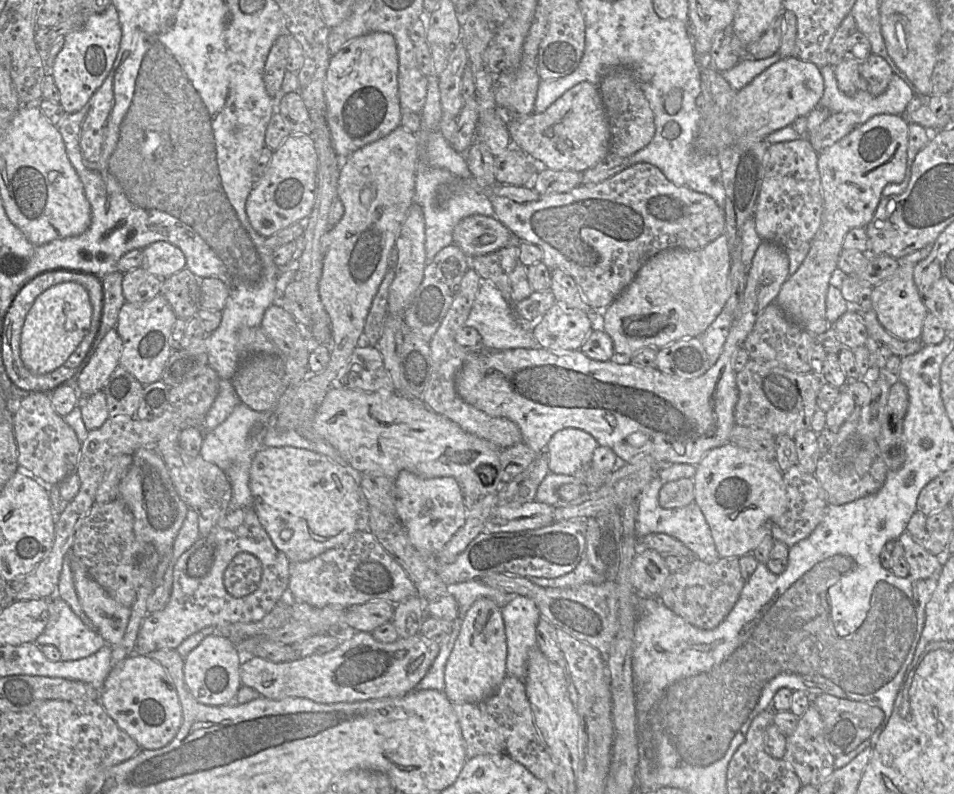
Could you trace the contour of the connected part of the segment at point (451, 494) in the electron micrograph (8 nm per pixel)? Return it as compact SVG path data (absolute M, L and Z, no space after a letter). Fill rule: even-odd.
M402 470L394 479L396 517L406 530L413 547L436 555L464 525L468 512L463 493L454 477L424 478Z

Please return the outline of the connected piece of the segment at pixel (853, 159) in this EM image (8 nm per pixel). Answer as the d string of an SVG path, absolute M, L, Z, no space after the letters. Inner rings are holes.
M878 114L870 118L865 123L856 126L847 136L818 153L818 171L820 174L823 199L821 225L815 237L811 241L810 250L803 263L800 265L798 270L793 275L790 275L788 279L783 283L779 291L779 294L775 300L775 303L783 310L785 315L791 321L798 324L800 327L802 327L804 330L806 330L808 333L810 333L812 336L816 338L822 335L824 332L826 332L829 327L832 327L832 324L830 324L826 318L826 295L828 287L830 286L831 277L836 271L836 269L838 269L838 260L843 251L843 240L846 234L853 228L865 227L874 216L876 208L882 198L882 191L884 187L888 184L899 184L905 178L907 166L908 133L909 123L902 116L892 114Z

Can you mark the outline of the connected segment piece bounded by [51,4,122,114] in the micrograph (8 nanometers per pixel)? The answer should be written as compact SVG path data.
M110 4L102 13L90 13L83 29L64 36L51 76L60 93L59 103L67 114L81 110L103 84L116 61L122 37L118 12Z

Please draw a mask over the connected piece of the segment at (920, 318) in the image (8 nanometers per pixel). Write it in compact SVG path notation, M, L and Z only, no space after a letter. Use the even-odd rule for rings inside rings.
M932 245L904 256L899 261L899 268L892 277L872 287L872 308L877 319L886 331L902 341L920 340L924 320L929 313L924 305L914 281L915 265L926 258L932 251Z

